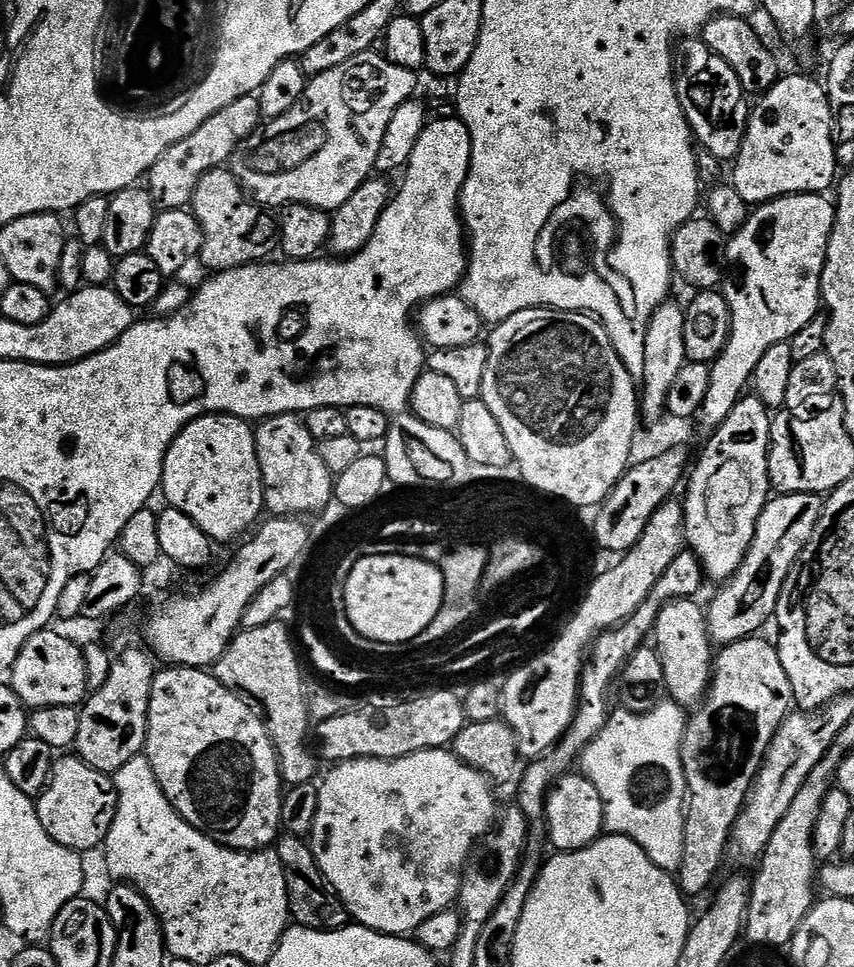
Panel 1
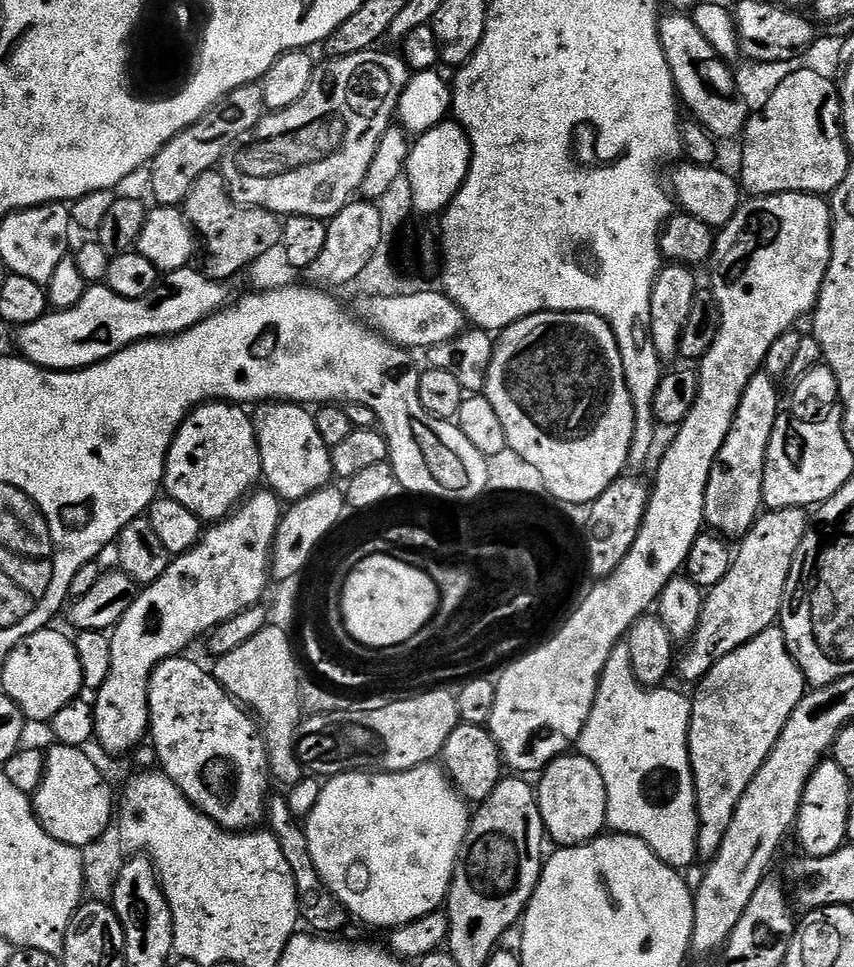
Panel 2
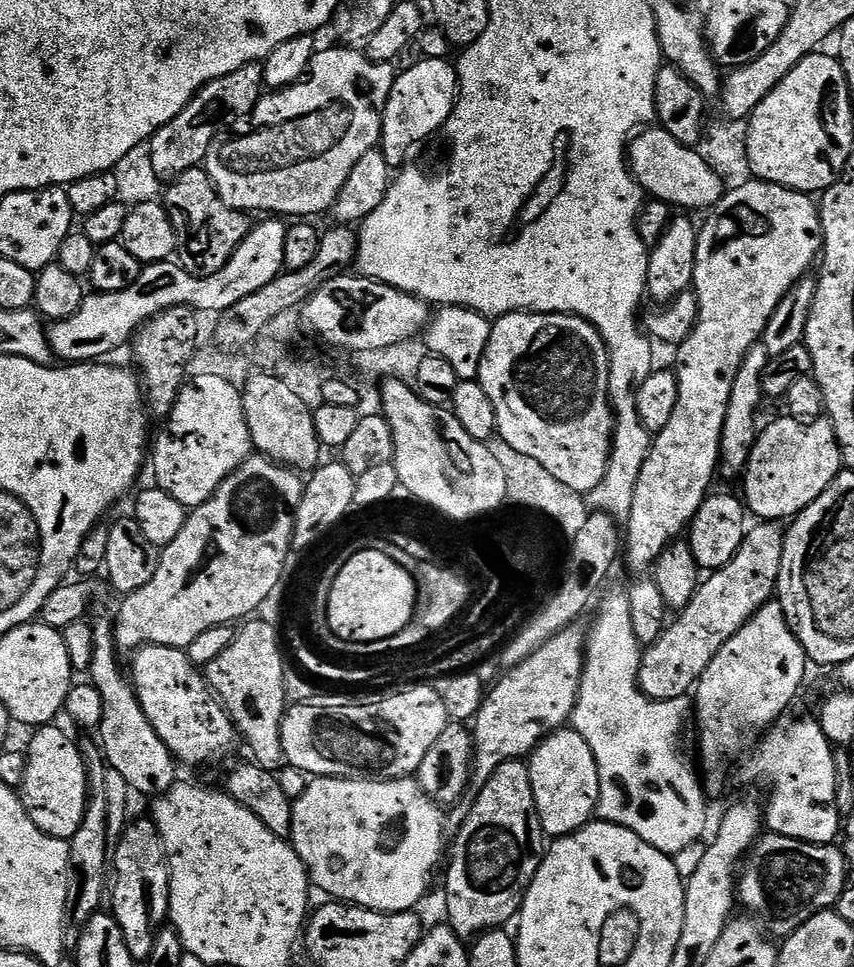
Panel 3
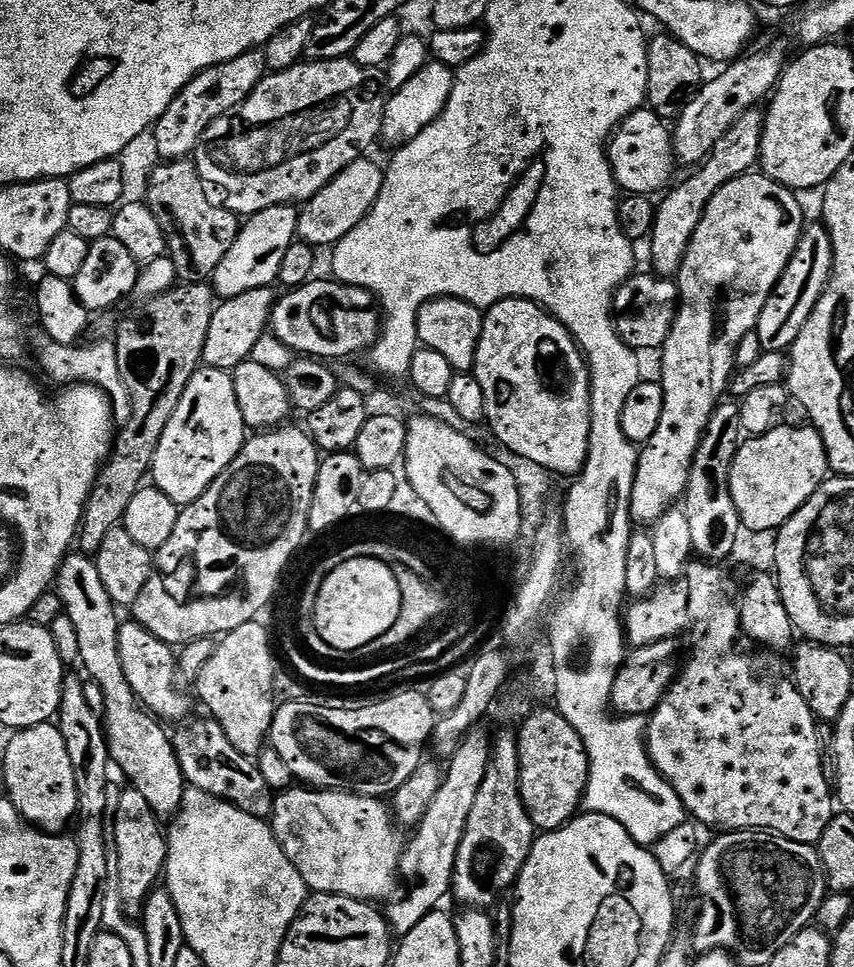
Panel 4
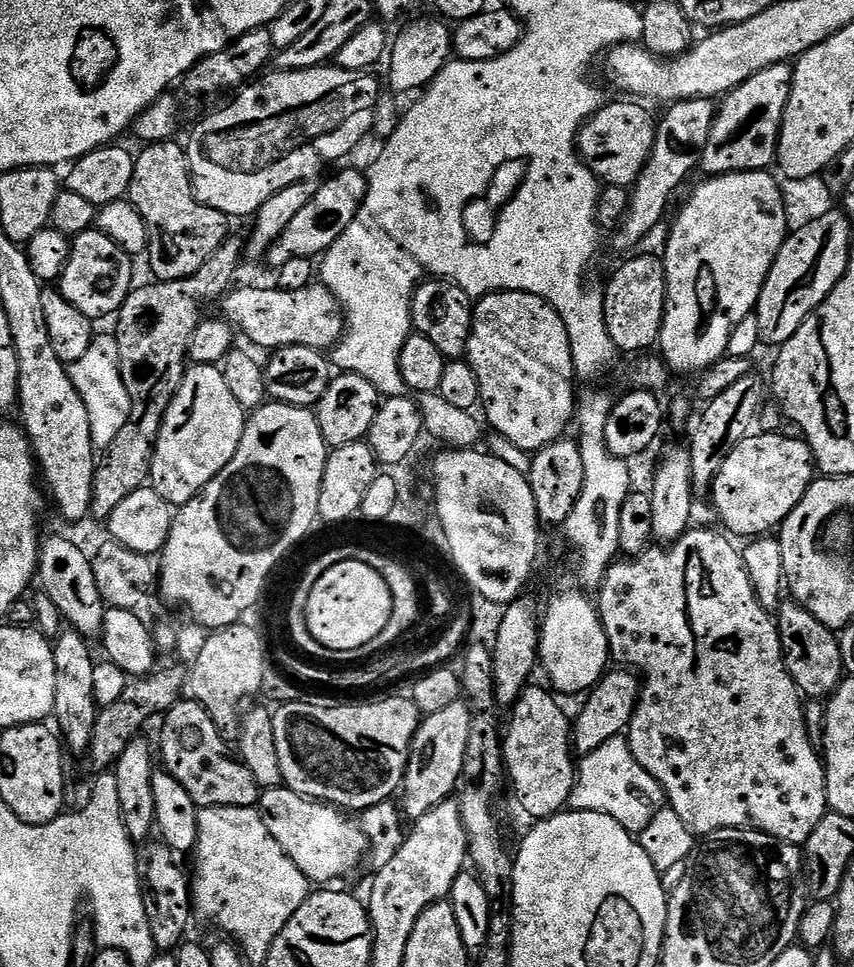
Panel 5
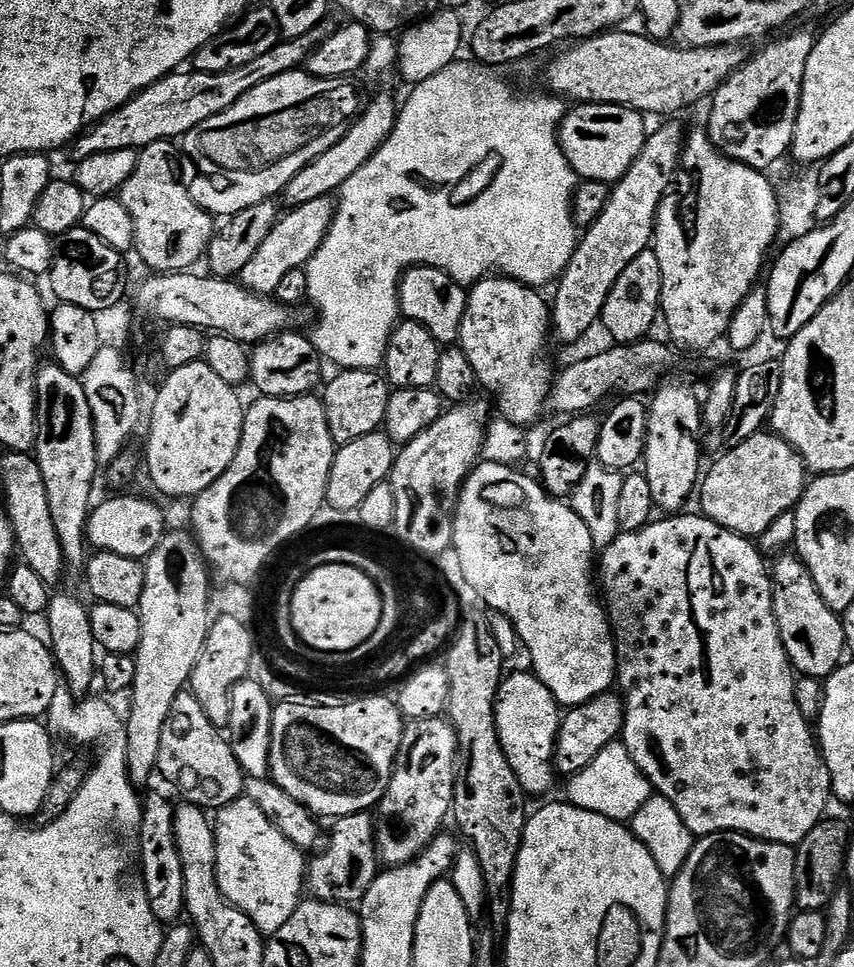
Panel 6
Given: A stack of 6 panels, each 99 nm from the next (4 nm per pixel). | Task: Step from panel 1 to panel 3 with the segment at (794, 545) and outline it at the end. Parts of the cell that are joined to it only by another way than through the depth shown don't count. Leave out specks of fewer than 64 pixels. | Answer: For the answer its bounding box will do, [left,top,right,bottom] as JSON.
[639,522,785,700]

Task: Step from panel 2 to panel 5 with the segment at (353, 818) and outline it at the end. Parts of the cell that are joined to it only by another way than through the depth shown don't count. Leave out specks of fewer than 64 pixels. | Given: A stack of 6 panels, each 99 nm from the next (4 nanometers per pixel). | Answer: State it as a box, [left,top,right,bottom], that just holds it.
[258,786,368,886]

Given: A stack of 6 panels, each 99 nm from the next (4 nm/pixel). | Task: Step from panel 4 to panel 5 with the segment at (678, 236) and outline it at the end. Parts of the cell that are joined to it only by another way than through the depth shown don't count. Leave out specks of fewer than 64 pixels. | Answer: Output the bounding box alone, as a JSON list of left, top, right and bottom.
[698,64,791,177]

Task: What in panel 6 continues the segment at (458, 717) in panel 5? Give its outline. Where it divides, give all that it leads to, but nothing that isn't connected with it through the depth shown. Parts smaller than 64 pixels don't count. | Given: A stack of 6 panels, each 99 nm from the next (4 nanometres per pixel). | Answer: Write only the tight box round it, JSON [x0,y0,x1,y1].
[374,719,456,865]

